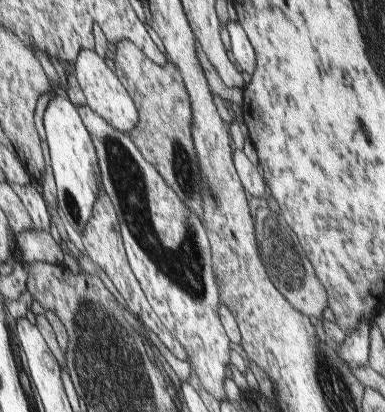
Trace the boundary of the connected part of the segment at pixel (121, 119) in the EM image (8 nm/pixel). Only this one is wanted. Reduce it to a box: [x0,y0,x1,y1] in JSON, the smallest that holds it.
[74,49,137,133]

